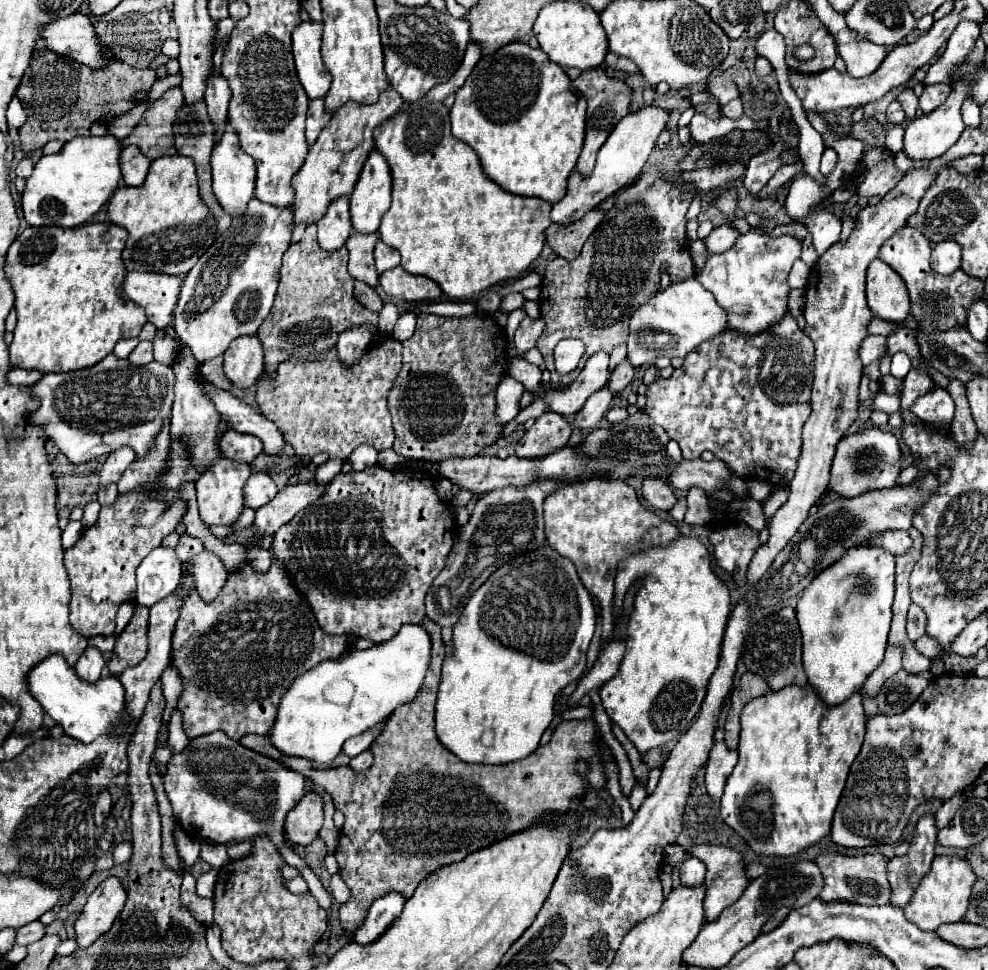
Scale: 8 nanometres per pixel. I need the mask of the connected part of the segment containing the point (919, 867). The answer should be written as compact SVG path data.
M934 816L920 818L910 848L904 856L888 862L888 882L892 888L890 904L904 908L914 896L920 880L930 872L936 844L936 822Z

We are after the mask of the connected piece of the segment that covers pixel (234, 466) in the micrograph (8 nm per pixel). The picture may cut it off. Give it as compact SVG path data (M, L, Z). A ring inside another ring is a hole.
M222 456L220 462L216 462L210 470L206 470L200 476L200 480L196 482L196 496L198 496L200 516L206 524L210 524L210 526L232 524L240 516L240 512L244 510L242 488L244 488L250 474L252 474L252 470L250 470L248 462L236 462L236 460Z

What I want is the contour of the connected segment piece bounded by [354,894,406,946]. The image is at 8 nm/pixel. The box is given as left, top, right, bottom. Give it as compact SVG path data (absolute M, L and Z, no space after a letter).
M386 894L374 900L374 904L368 910L366 922L354 932L354 942L364 946L376 942L392 926L392 922L402 914L404 902L406 900L402 898L402 894Z

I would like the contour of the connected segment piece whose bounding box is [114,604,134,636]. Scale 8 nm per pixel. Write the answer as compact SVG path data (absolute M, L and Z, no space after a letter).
M122 604L120 606L118 618L116 618L116 632L114 632L114 636L118 636L124 630L124 626L128 624L128 620L132 618L132 612L134 612L134 606L132 604Z

